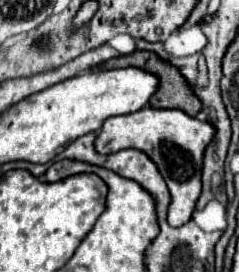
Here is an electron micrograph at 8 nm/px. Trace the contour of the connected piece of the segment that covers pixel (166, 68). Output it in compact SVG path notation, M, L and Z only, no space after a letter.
M136 50L128 56L118 56L102 64L104 68L128 68L136 66L142 70L148 70L158 76L160 86L156 94L150 98L152 108L180 108L190 116L196 116L202 110L200 98L192 94L192 86L188 86L188 80L172 66L170 62L158 58L154 52L142 52Z

